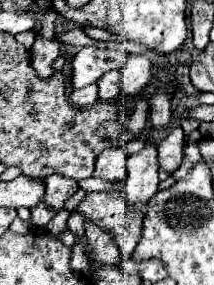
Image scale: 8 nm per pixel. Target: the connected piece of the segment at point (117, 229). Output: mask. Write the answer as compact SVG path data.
M100 191L88 193L86 199L76 207L86 221L98 225L102 231L110 233L118 245L120 257L130 259L142 231L142 213L128 209L122 191Z

